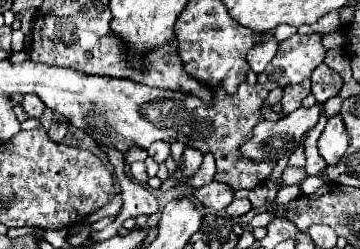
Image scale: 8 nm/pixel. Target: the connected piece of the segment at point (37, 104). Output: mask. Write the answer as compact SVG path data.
M24 94L22 98L24 98L22 100L22 108L26 110L26 114L32 116L32 118L40 118L42 112L44 112L44 108L46 108L44 102L36 94Z

